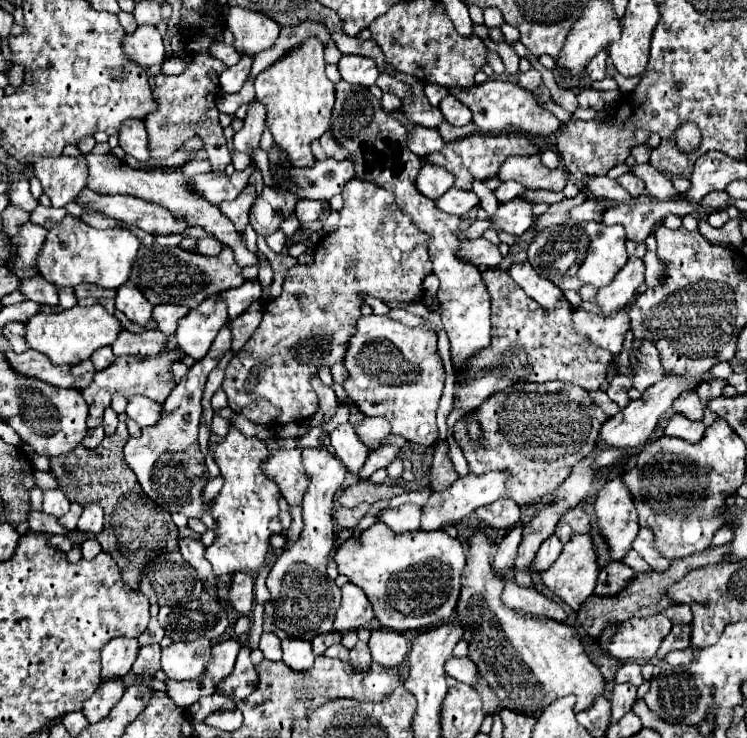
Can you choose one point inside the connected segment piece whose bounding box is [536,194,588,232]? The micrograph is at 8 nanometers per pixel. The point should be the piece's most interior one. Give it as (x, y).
(558, 213)

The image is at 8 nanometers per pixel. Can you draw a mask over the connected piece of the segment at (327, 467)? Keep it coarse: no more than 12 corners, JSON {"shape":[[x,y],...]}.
{"shape":[[304,448],[304,530],[266,578],[276,628],[332,630],[340,588],[326,574],[330,512],[346,470]]}

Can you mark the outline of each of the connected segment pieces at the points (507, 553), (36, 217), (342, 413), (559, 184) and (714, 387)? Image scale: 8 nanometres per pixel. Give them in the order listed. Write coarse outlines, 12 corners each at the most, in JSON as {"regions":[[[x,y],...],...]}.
{"regions":[[[510,528],[492,558],[498,578],[514,566],[522,528]],[[36,206],[32,222],[50,230],[66,216],[62,208]],[[340,406],[335,416],[322,424],[330,433],[348,422],[350,406]],[[516,156],[498,178],[528,190],[562,192],[568,172],[546,168],[540,156]],[[720,378],[702,382],[696,390],[706,404],[708,398],[722,396],[728,382]]]}

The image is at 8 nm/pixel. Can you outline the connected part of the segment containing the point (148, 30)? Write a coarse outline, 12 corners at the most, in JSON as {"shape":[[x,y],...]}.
{"shape":[[156,26],[124,36],[126,56],[144,68],[164,62]]}

